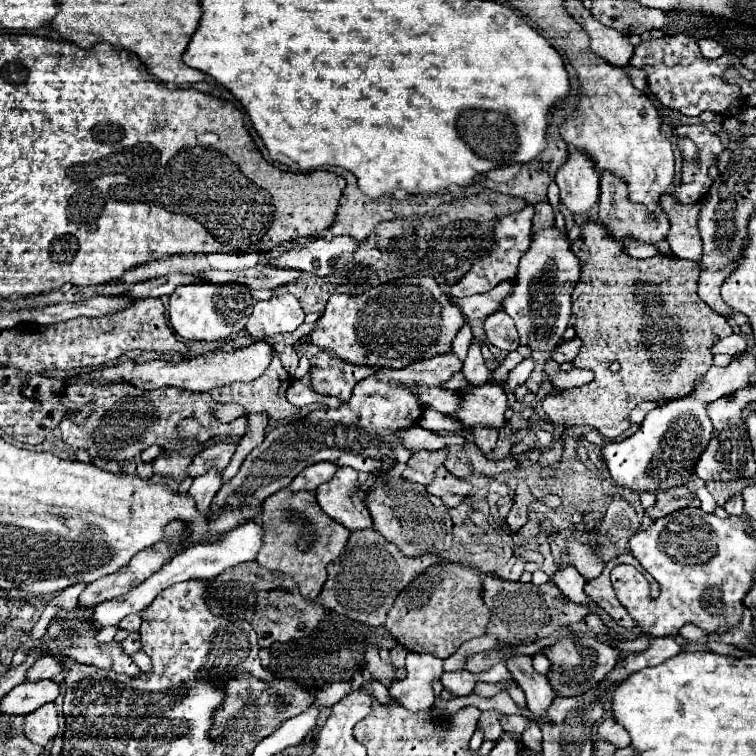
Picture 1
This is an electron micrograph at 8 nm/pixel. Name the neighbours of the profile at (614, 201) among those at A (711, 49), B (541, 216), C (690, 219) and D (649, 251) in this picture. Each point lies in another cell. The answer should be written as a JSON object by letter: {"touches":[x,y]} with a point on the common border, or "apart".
{"A":"apart","B":"apart","C":{"touches":[668,222]},"D":{"touches":[637,241]}}

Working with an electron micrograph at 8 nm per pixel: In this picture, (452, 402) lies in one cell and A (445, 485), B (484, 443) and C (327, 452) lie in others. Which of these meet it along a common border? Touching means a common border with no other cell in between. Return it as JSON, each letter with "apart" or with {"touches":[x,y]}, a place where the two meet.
{"A":"apart","B":"apart","C":{"touches":[425,387]}}

